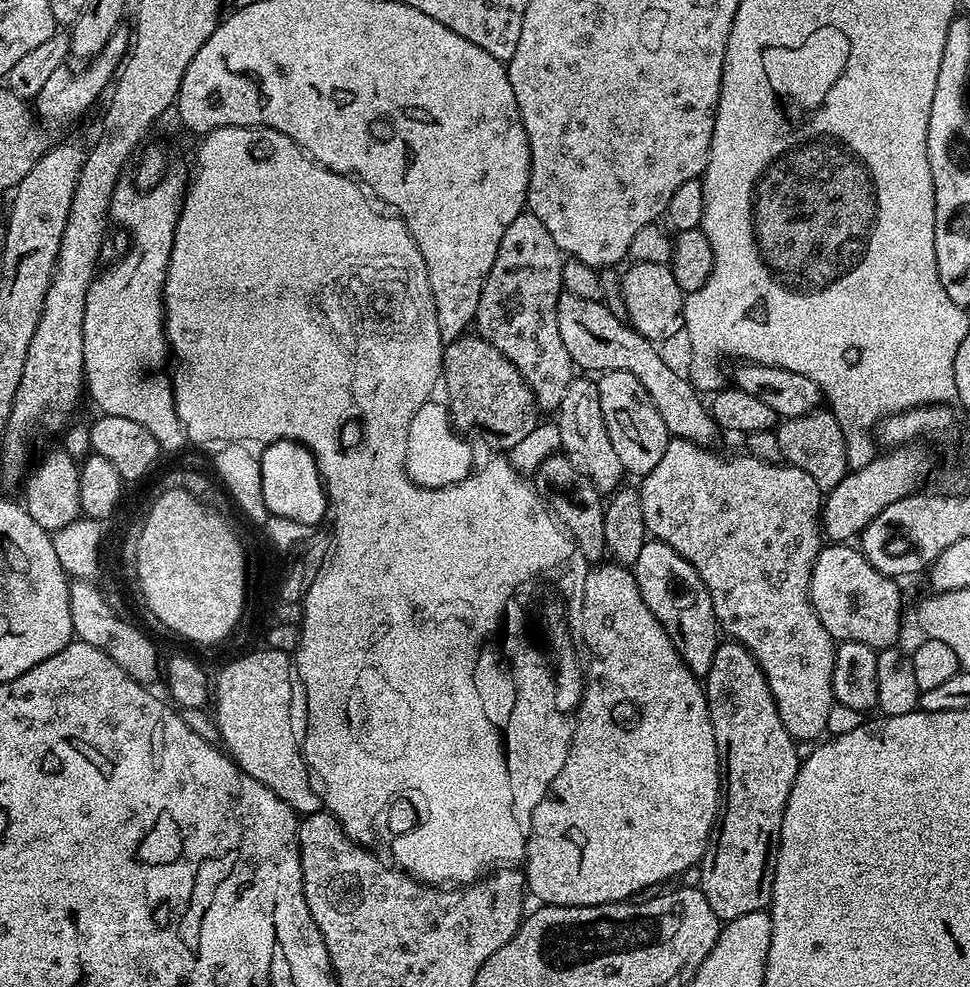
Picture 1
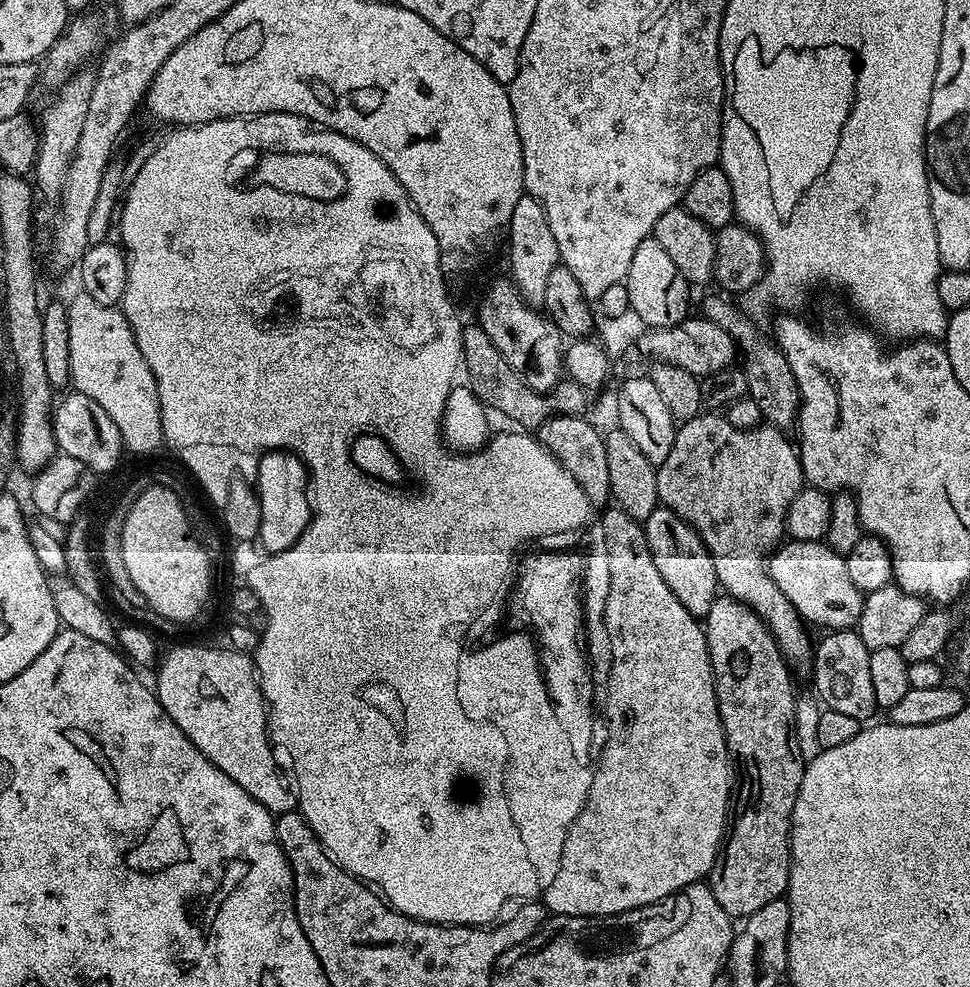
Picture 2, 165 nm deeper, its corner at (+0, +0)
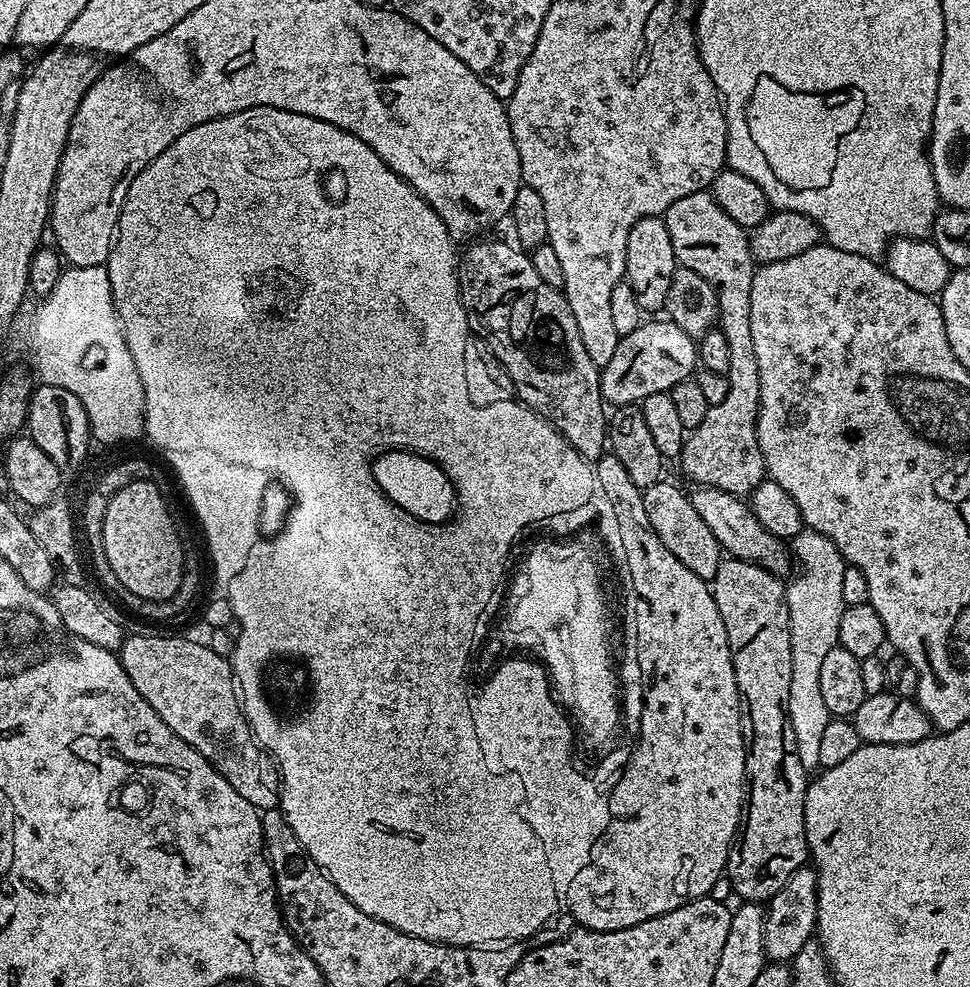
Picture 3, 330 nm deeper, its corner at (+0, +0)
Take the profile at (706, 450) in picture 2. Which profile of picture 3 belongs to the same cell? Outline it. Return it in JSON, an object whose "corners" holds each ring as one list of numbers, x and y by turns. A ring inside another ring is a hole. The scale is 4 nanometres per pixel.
{"corners":[[708,190,686,194,686,198,678,198,674,206,664,211,662,219,666,230,670,230,670,246,674,246,677,265,694,270,694,274,698,274,714,290,716,305,720,310,718,328,726,334,726,342,730,342,726,398,711,405,706,410,706,418,702,418,702,422,698,422,698,426,687,433,678,463,690,479,696,480,692,482,697,485,733,492,735,496,744,498,766,478,762,450,756,437,756,419,760,413,760,379,758,358,754,354,754,338,750,334,750,286,754,271,750,236,742,226,738,226,738,222,734,222,734,218,730,218,730,214,726,214,726,210,722,210,722,206,718,206,718,202]]}

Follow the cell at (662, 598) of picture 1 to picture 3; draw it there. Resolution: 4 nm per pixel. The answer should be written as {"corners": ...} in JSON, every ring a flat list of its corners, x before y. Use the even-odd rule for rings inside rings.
{"corners":[[667,480,655,483,654,486,646,488,643,493,646,516,650,520,651,526,654,527,654,532,658,534,658,538,661,538,662,544,684,566,688,566,699,577,710,582,717,573,724,552,709,526,700,519,698,512,694,510,691,497]]}

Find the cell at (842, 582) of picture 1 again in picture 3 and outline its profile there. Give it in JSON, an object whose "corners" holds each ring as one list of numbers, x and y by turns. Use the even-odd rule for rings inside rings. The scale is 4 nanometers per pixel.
{"corners":[[696,486,693,489,690,497,694,510,698,512,700,519,706,522,720,547,731,559,754,562,772,576,781,578,787,577,788,571,793,571,794,559,789,545,780,537,770,534,770,530,766,530,766,526,758,522,751,507,741,497,717,488]]}

